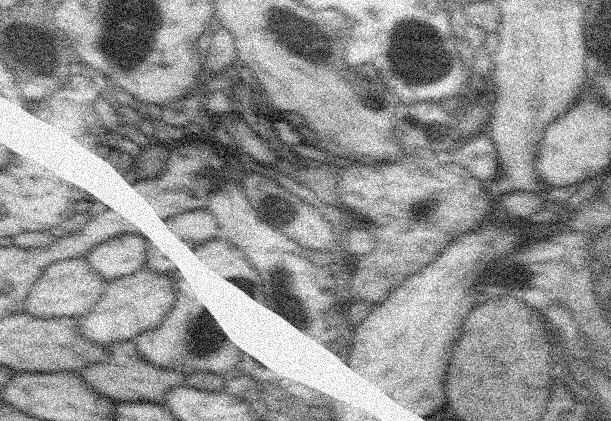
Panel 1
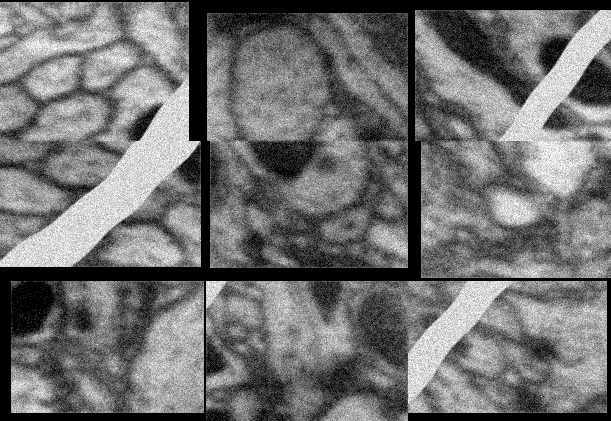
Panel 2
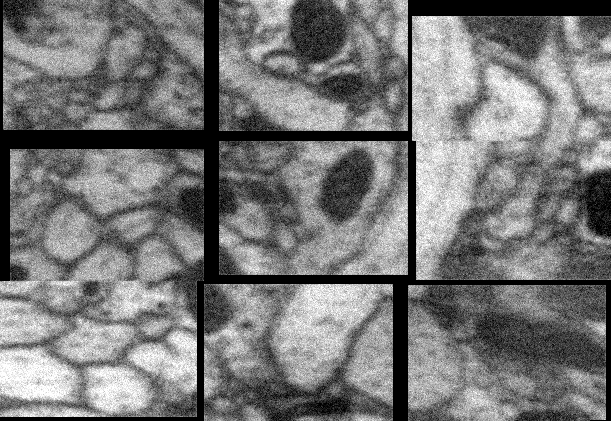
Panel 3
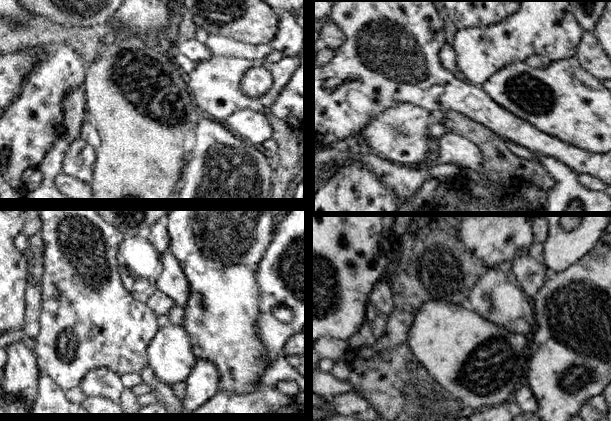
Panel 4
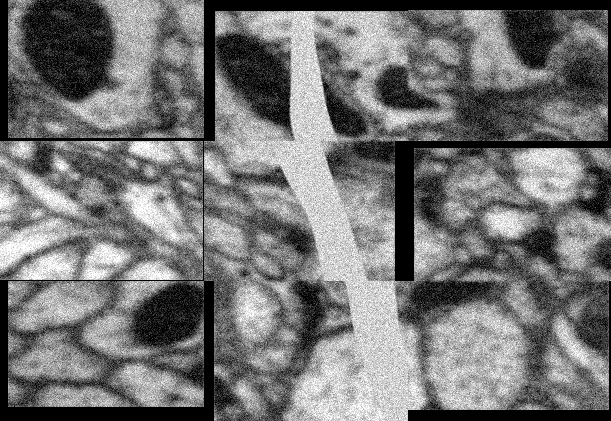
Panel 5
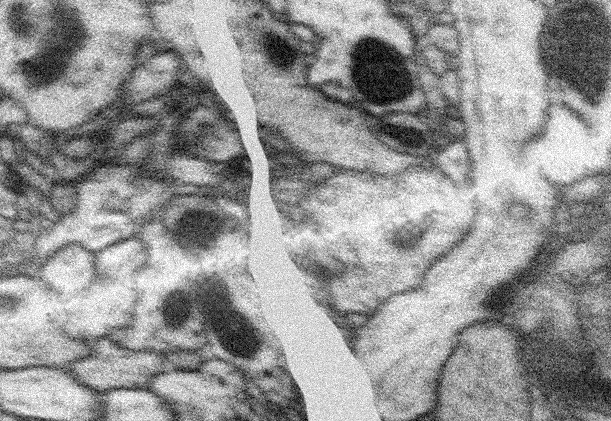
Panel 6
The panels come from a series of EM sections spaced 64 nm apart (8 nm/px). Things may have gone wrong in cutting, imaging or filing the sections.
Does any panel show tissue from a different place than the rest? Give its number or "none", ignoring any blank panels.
4

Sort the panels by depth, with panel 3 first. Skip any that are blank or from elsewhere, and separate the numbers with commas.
3, 6, 1, 2, 5

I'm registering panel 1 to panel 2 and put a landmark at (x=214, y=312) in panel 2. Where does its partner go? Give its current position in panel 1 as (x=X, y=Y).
(x=451, y=16)

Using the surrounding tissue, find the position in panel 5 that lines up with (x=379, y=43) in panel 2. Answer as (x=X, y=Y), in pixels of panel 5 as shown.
(x=587, y=328)

